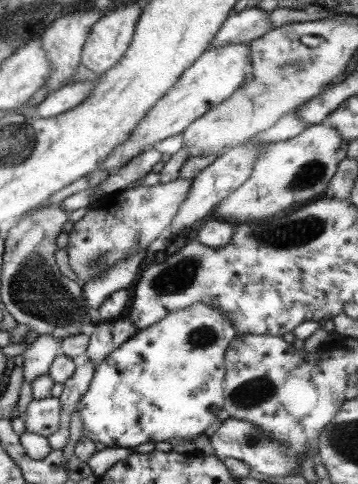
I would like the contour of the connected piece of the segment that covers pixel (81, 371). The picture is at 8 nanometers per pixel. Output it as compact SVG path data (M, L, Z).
M92 362L76 364L74 373L62 384L62 391L57 400L62 405L64 413L72 413L78 398L86 391L93 376Z

